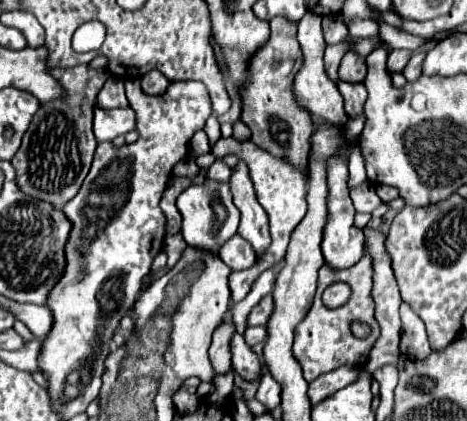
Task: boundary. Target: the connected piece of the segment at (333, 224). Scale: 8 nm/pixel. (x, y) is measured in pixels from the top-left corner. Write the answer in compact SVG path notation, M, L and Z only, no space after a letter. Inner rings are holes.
M328 189L328 219L324 225L322 253L330 267L352 267L364 251L364 233L354 227L350 189Z

